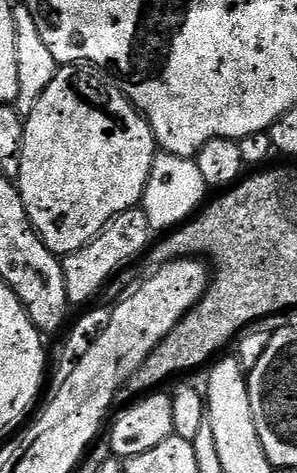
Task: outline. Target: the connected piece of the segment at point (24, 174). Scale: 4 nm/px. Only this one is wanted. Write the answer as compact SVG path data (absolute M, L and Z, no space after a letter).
M91 64L61 65L53 79L50 80L49 86L34 104L33 110L24 118L24 143L22 144L18 179L18 189L28 213L28 220L36 229L37 236L46 244L46 248L50 248L50 252L57 256L78 252L78 248L93 242L106 228L106 224L110 224L112 218L117 218L119 214L127 210L137 209L141 205L144 189L150 176L150 168L154 164L157 153L156 137L152 135L152 129L149 128L143 114L132 105L130 99L120 91L119 86L101 67Z

